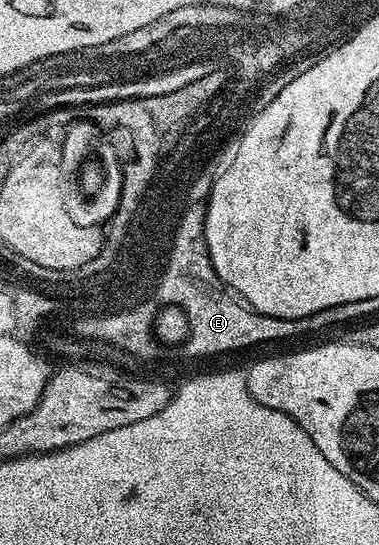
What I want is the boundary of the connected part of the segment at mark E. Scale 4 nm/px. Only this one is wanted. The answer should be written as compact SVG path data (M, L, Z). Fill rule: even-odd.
M205 203L194 204L193 210L185 214L181 234L177 234L177 246L173 246L173 262L169 262L169 274L165 274L165 282L161 282L161 290L156 296L156 304L148 309L139 302L139 314L135 316L151 316L161 300L165 304L177 302L187 312L193 328L189 338L191 344L185 346L189 348L189 360L209 358L212 354L229 354L232 350L245 350L248 346L261 346L264 342L281 342L284 338L297 338L300 334L317 334L326 329L325 318L321 318L321 322L309 322L306 318L272 318L260 314L226 289L207 252Z

